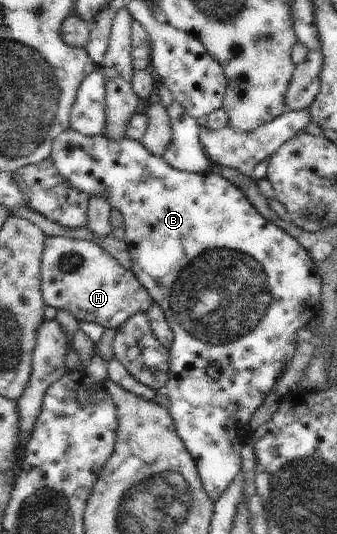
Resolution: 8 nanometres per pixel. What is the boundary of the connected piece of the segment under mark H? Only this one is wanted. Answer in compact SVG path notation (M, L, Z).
M65 236L47 237L41 256L42 298L46 306L57 310L68 310L79 322L97 322L104 328L122 326L130 316L147 312L154 304L148 291L140 284L136 275L125 269L108 251L89 240L72 239Z

